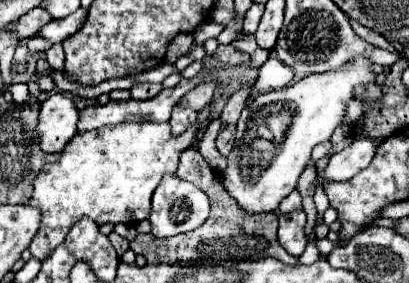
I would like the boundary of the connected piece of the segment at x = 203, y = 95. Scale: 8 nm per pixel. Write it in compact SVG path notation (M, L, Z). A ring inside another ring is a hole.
M206 79L206 81L202 81L200 85L196 85L192 91L188 91L188 93L184 95L184 99L180 101L180 105L182 105L182 107L190 107L190 109L194 109L194 111L200 111L206 103L212 101L216 87L218 87L218 83L216 83L214 79Z

